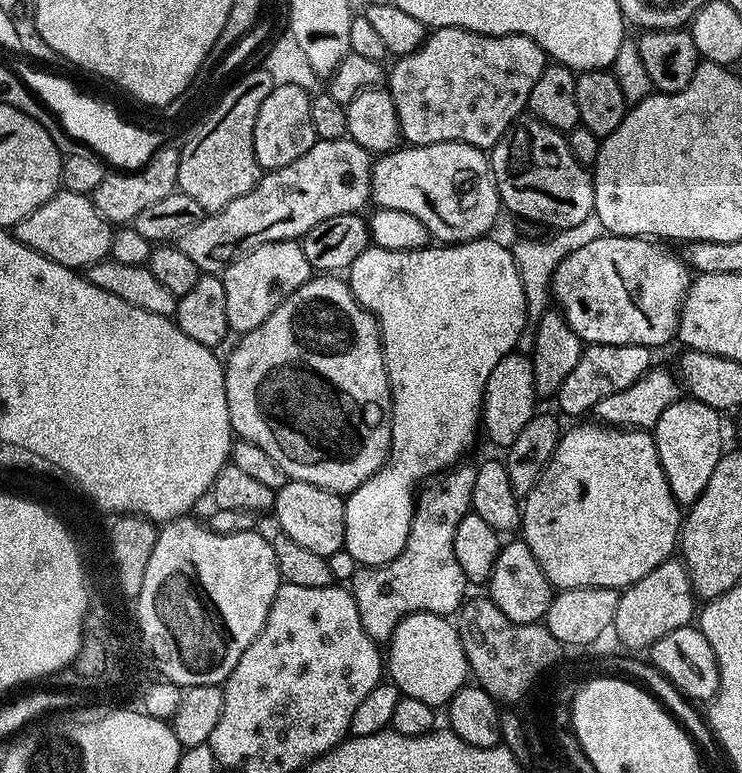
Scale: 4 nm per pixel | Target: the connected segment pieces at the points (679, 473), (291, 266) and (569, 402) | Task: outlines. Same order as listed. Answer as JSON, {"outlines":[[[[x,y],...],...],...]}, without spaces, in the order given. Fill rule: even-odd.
{"outlines":[[[[678,398],[658,418],[656,427],[651,429],[652,441],[658,450],[658,462],[666,476],[666,482],[677,504],[691,506],[706,490],[714,466],[718,466],[725,451],[724,428],[720,425],[721,413],[691,398]]],[[[300,240],[266,242],[242,256],[237,256],[222,272],[229,329],[233,333],[243,334],[262,326],[262,322],[270,318],[273,310],[287,296],[294,294],[298,286],[311,280],[313,275],[314,270],[310,262],[306,262],[304,245]]],[[[589,344],[581,351],[578,366],[574,366],[574,370],[570,370],[570,374],[566,374],[566,382],[562,382],[562,386],[556,392],[554,403],[566,415],[576,416],[572,418],[583,417],[580,415],[583,412],[591,413],[594,405],[602,402],[602,398],[606,398],[606,394],[626,390],[626,386],[638,382],[638,378],[644,375],[653,363],[652,356],[653,353],[649,349],[643,348],[641,344],[623,344],[622,346]]]]}

